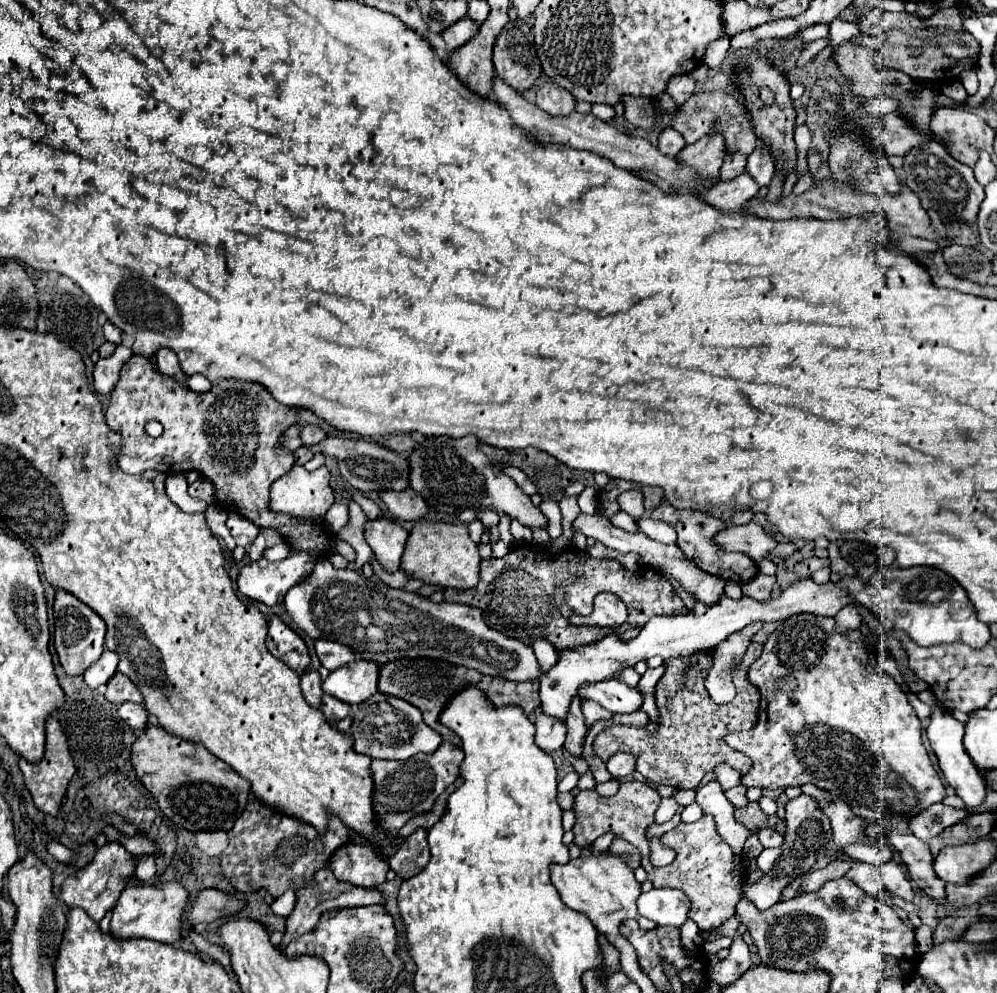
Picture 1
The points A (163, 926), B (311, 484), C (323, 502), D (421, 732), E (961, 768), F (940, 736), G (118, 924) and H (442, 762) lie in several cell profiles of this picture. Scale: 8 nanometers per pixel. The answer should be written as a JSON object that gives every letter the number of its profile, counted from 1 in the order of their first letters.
{"A":1,"B":2,"C":2,"D":3,"E":4,"F":4,"G":1,"H":5}

